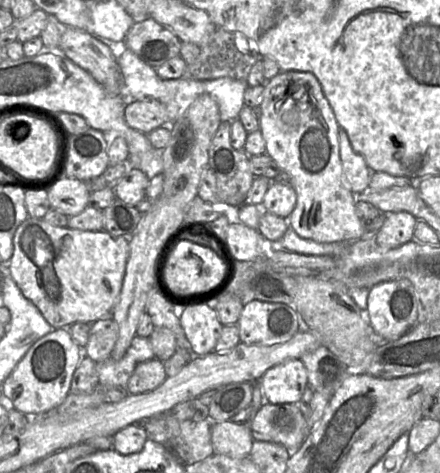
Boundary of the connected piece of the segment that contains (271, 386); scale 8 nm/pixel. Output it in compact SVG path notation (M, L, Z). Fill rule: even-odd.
M290 359L269 368L259 385L265 402L297 404L309 387L307 370L301 359Z

